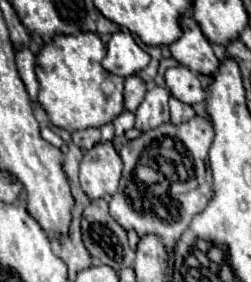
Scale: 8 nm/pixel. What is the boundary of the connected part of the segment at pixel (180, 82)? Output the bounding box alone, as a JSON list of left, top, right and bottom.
[165,65,207,105]

